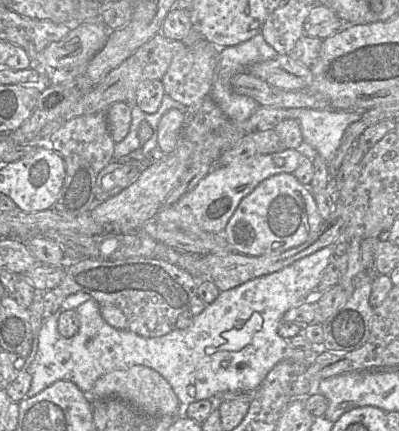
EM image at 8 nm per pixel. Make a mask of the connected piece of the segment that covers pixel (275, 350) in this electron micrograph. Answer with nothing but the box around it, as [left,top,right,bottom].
[25,246,334,408]

